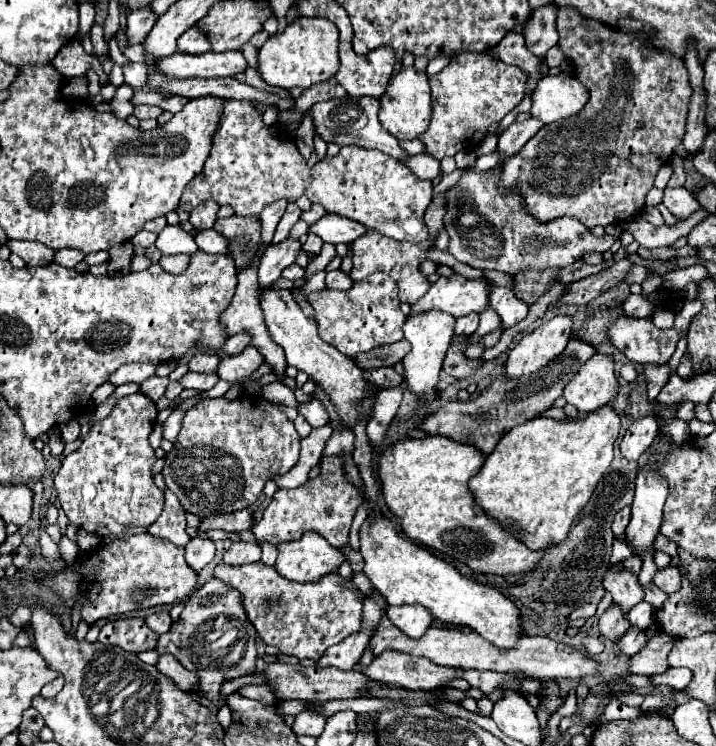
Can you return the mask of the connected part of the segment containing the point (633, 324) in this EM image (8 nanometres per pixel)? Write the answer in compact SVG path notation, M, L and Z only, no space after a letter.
M620 315L616 321L610 323L610 327L608 327L608 339L610 339L610 343L618 351L622 351L634 363L656 363L656 365L662 365L662 363L668 363L668 359L672 357L680 335L678 335L676 329L666 329L666 331L658 329L650 321L650 317L638 319L638 317Z

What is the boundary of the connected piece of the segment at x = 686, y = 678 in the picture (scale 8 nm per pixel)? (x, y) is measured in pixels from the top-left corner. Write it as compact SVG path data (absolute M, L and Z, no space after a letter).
M686 667L668 669L662 674L652 676L652 684L656 687L668 685L675 689L684 689L692 680L693 673Z

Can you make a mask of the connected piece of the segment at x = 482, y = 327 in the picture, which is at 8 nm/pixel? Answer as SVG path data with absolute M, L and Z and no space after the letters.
M487 308L480 314L479 318L480 321L478 329L476 330L475 334L469 339L468 344L478 342L479 338L497 329L499 327L499 324L501 323L500 317L492 308Z

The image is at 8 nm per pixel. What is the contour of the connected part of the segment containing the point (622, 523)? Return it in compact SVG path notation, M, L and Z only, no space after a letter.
M624 507L624 509L620 509L620 511L616 513L616 517L614 517L614 523L612 523L614 535L624 535L624 529L626 529L628 521L630 521L630 507Z

